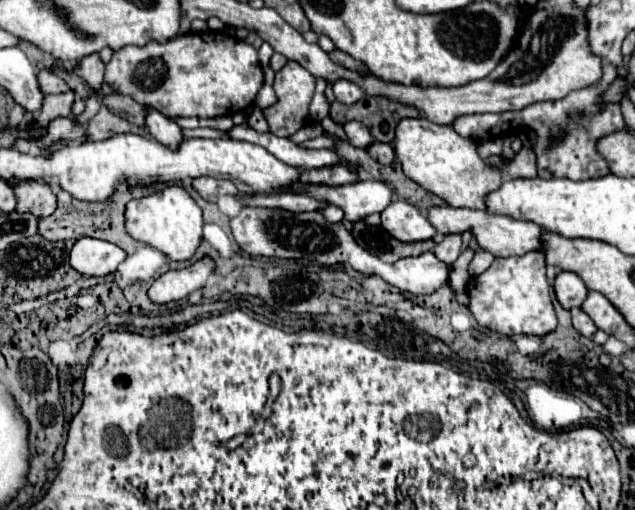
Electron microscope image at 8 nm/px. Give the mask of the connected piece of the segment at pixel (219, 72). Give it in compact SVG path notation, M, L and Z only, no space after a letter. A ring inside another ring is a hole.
M214 31L178 35L166 43L150 41L144 47L128 45L112 55L104 71L104 83L166 117L220 117L248 109L264 83L264 75L258 51L252 45ZM162 63L166 67L164 81Z

